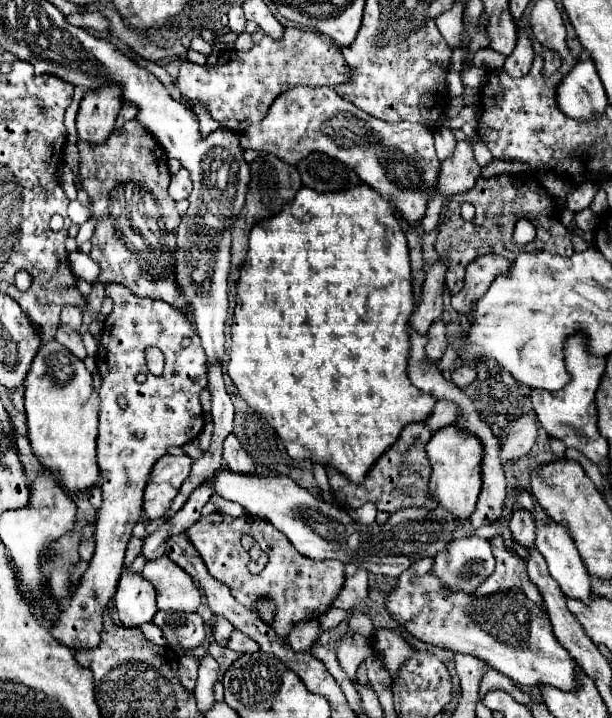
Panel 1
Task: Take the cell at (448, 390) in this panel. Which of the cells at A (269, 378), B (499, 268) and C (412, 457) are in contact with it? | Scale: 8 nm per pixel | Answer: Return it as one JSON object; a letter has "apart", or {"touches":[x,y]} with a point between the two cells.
{"A":{"touches":[408,375]},"B":"apart","C":"apart"}

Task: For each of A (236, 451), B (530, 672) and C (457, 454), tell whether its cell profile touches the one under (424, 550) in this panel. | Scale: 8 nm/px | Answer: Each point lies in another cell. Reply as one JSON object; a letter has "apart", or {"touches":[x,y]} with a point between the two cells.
{"A":{"touches":[238,471]},"B":{"touches":[400,575]},"C":{"touches":[449,513]}}

